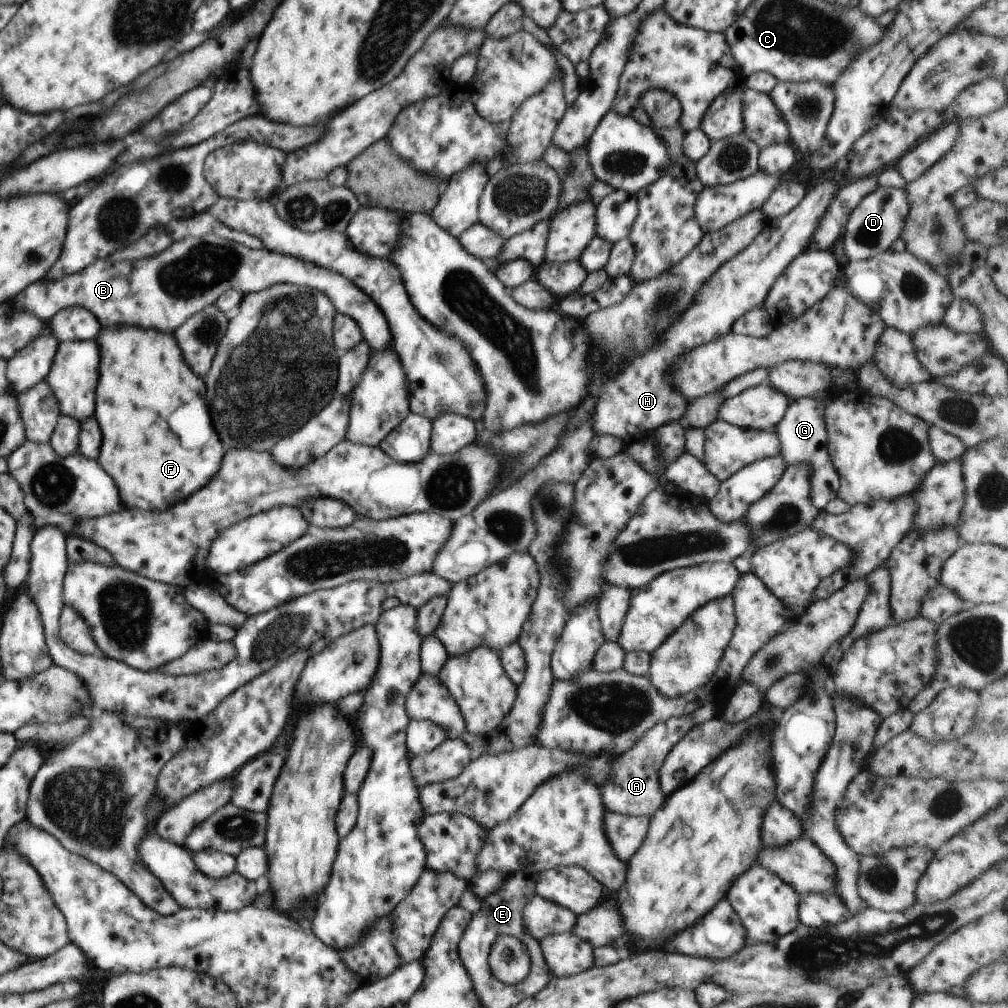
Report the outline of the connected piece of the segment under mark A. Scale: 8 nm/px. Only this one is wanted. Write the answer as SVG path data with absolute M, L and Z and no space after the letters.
M690 715L671 718L653 726L630 750L615 758L607 779L600 788L606 810L611 813L643 817L652 816L662 804L664 793L659 781L659 770L672 747L694 726Z

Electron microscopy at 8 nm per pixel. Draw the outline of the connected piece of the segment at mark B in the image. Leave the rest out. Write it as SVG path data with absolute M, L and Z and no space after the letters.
M214 233L173 241L166 250L144 260L110 262L104 258L96 259L84 270L48 282L48 286L44 280L30 284L13 302L16 308L34 314L36 319L43 322L48 322L62 309L80 306L94 314L102 326L130 324L138 328L174 332L193 314L205 306L214 305L227 290L237 290L247 295L276 283L290 283L322 291L338 313L358 323L363 339L372 352L379 353L389 348L392 335L384 314L364 291L344 275L271 251L265 246L248 248Z

